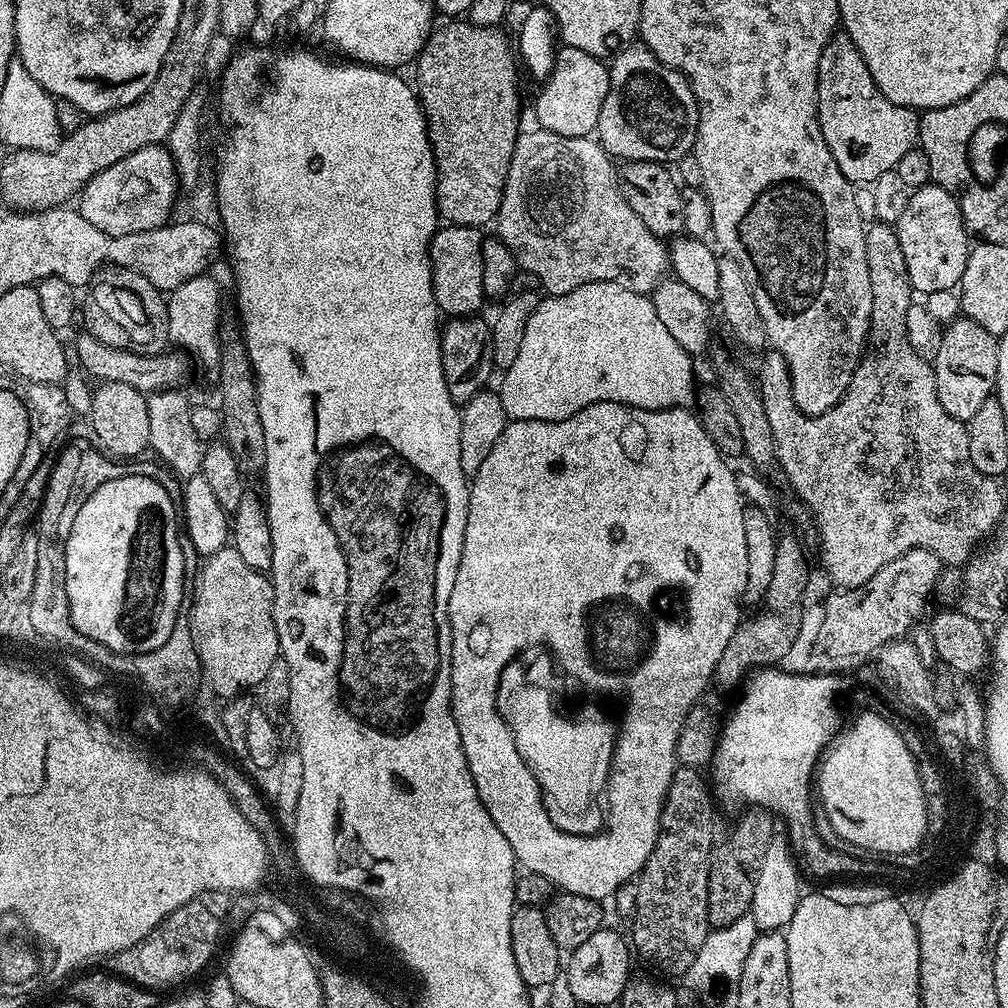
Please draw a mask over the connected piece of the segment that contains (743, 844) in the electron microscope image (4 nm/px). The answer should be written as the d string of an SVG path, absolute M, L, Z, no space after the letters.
M752 806L743 812L728 836L712 848L707 880L707 916L712 928L724 928L749 913L760 865L776 832L775 819L767 809Z

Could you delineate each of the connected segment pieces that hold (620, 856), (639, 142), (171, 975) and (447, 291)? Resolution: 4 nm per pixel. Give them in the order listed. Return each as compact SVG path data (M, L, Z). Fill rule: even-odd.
M598 402L597 404L591 404L586 406L582 410L578 410L578 414L574 414L570 418L565 420L559 420L558 422L538 422L537 420L514 420L505 426L502 430L502 438L498 438L498 442L494 442L494 450L490 450L490 454L486 454L486 462L482 462L482 466L478 466L475 476L471 477L470 487L468 489L468 517L466 518L466 530L464 531L464 545L462 546L462 558L458 562L458 574L454 578L454 590L450 594L450 610L448 611L448 617L450 618L450 630L452 631L452 717L454 722L458 726L458 734L462 738L462 750L466 754L466 762L470 766L470 774L474 778L474 786L478 786L478 798L482 798L482 806L486 806L486 810L490 814L490 818L494 818L494 826L498 826L498 830L502 830L502 835L506 837L506 842L510 842L510 850L514 850L516 859L521 869L533 872L534 874L542 874L542 878L550 878L553 889L569 892L570 894L582 894L586 898L591 900L598 900L601 902L607 901L607 896L612 896L616 892L616 888L620 888L628 879L631 881L642 869L644 864L648 861L648 855L654 850L654 842L656 841L656 835L660 829L660 815L662 814L662 806L664 805L664 799L666 794L670 790L670 782L677 779L678 776L678 761L676 758L676 747L678 746L678 740L681 736L681 725L687 718L687 714L692 709L697 707L699 697L704 691L713 683L716 675L716 667L718 666L718 658L722 658L722 653L726 650L726 645L730 643L730 638L734 634L734 630L742 623L742 615L740 616L740 608L744 604L744 591L746 590L746 530L742 527L742 518L744 517L744 510L746 507L746 501L740 497L740 488L736 485L736 476L728 469L729 461L721 452L648 452L648 456L644 456L644 448L640 448L640 444L644 444L644 440L648 440L648 444L652 444L652 428L644 428L644 424L640 424L640 408L632 408L629 404L619 404L618 402ZM634 578L636 578L636 596L640 600L652 600L656 595L659 594L663 588L677 588L678 591L684 592L684 621L680 620L664 620L656 628L656 641L651 641L650 651L645 655L644 661L642 662L641 668L639 668L638 674L634 681L634 688L636 688L636 704L630 705L624 717L618 720L618 731L616 733L616 749L612 755L612 771L610 773L610 779L606 785L606 800L608 796L608 832L603 830L597 831L595 834L577 834L574 832L564 832L561 828L557 828L553 820L548 817L548 811L544 805L544 795L540 792L538 782L534 778L534 774L526 766L524 759L518 754L518 750L514 746L512 741L512 734L505 724L503 718L500 716L500 712L496 706L496 691L499 688L499 678L504 672L505 668L508 667L512 661L515 661L520 656L519 652L523 648L532 648L535 644L545 644L549 648L551 655L555 657L561 665L562 663L568 667L567 675L569 677L577 676L578 679L584 680L584 684L592 692L609 692L612 696L621 696L622 699L626 700L630 694L625 685L618 685L612 676L604 676L604 674L598 674L598 670L594 670L594 666L590 664L588 660L588 654L586 654L586 638L589 636L587 630L587 616L588 613L598 605L607 602L618 602L626 600L629 596L630 591L634 588Z
M628 46L610 60L608 77L610 86L606 94L606 102L602 102L602 110L598 114L595 135L605 152L617 161L625 160L657 160L667 165L668 160L680 160L696 147L696 131L698 130L698 106L688 80L681 72L668 68L643 46Z
M197 902L184 904L171 912L153 932L146 934L142 942L134 942L134 946L107 957L107 971L142 988L172 988L198 975L211 962L220 940L220 928L221 920L214 918L205 907Z
M461 224L437 227L428 253L432 263L432 285L436 307L445 317L470 316L479 313L486 303L482 286L482 246L485 237L480 228L467 228Z

